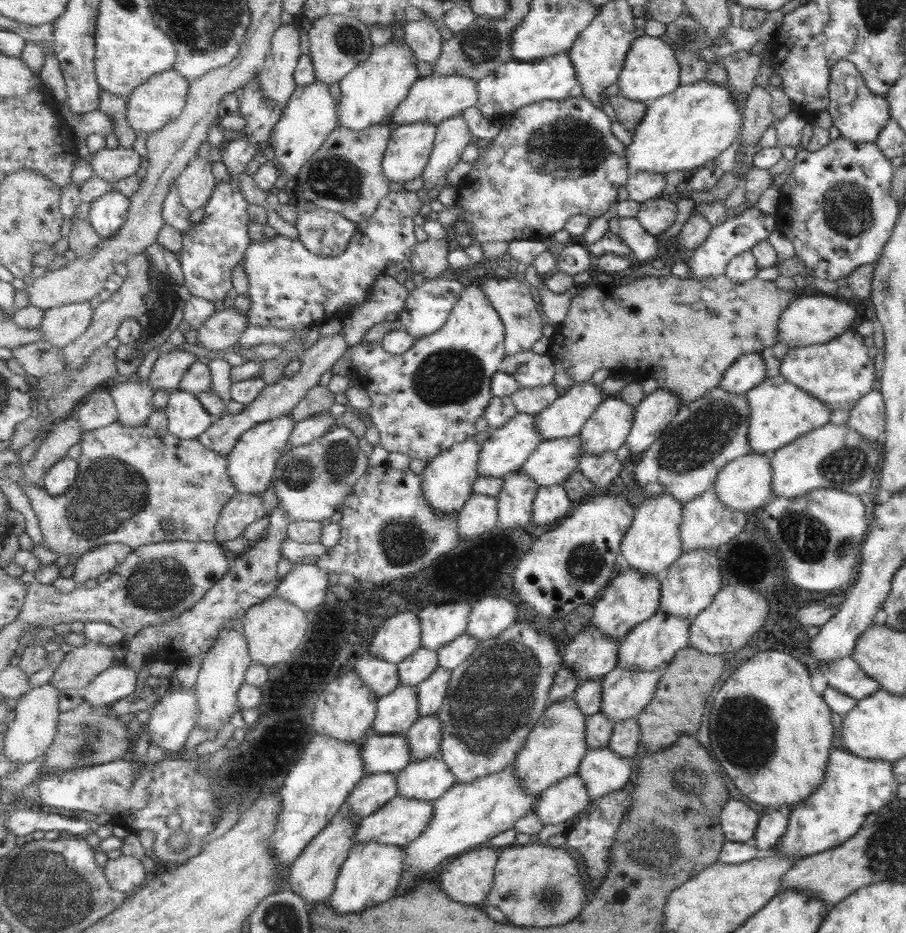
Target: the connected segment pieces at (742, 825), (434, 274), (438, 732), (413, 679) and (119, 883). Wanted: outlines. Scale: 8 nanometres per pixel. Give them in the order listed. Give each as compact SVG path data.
M728 800L722 814L723 835L729 841L745 843L750 838L755 838L758 830L758 814L748 808L740 800Z
M434 237L419 242L410 258L413 270L423 274L425 279L442 277L446 274L446 270L453 269L449 261L451 251L450 242L444 239Z
M422 715L419 718L419 722L406 734L412 745L414 761L443 756L444 725L439 715Z
M424 646L419 648L410 659L399 664L401 684L418 689L441 666L439 656L440 653L435 650Z
M128 854L111 856L105 868L112 887L122 893L138 892L148 878L142 859L137 856Z

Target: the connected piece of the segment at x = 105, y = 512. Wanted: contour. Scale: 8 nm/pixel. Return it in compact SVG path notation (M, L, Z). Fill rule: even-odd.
M157 410L154 416L152 416L150 423L146 424L146 426L140 426L140 428L130 428L130 426L124 426L124 424L119 421L106 428L98 428L96 430L90 430L90 432L85 432L81 443L83 454L79 459L80 475L78 476L78 482L76 482L75 486L69 490L68 493L63 494L60 497L52 496L40 485L24 484L24 480L22 480L22 466L10 466L10 468L8 468L8 473L10 473L12 481L17 481L22 485L26 494L31 498L31 503L40 517L41 527L44 536L46 536L46 542L48 542L48 547L52 552L59 556L67 556L68 558L72 558L72 556L79 556L81 558L86 552L90 553L100 546L113 543L128 544L132 549L136 550L148 544L159 544L180 540L188 540L192 542L217 541L218 524L221 521L221 518L223 518L223 512L225 511L225 508L227 508L228 503L235 498L237 493L239 493L237 484L232 480L230 472L228 472L230 468L228 457L208 448L199 439L185 440L175 436L174 433L170 432L169 427L170 420L166 410ZM166 518L175 522L174 531L172 531L172 533L168 533L164 530L164 524L162 524L162 522L164 522Z

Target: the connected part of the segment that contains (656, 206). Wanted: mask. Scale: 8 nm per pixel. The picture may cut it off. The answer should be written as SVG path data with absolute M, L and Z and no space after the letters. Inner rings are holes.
M677 198L650 199L642 203L637 219L654 235L658 236L672 228L678 220Z

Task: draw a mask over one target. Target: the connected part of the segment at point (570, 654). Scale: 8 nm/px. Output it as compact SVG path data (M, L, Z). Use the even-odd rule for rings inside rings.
M592 624L566 646L563 670L579 672L582 683L585 680L603 679L619 667L621 643Z

